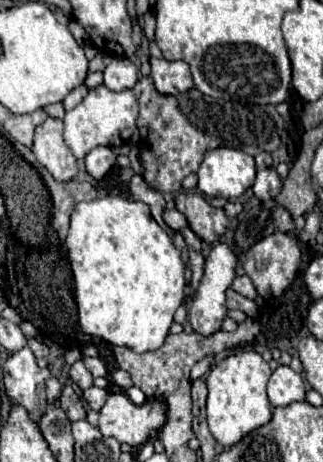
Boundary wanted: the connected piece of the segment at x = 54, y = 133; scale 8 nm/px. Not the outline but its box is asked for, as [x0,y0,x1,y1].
[33,117,77,181]

